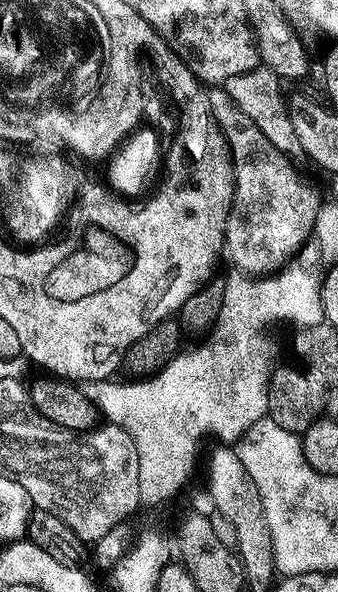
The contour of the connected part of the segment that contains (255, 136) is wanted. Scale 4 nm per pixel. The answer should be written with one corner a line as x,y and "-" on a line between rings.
209,87
206,92
207,111
216,119
216,124
228,144
228,154
232,158
232,177
234,178
234,194
230,214
224,231
224,247
226,256
233,260
235,267
245,274
271,274
284,267
293,259
292,256
313,235
314,218
320,209
321,199
296,173
289,157
246,114
242,114
223,88

